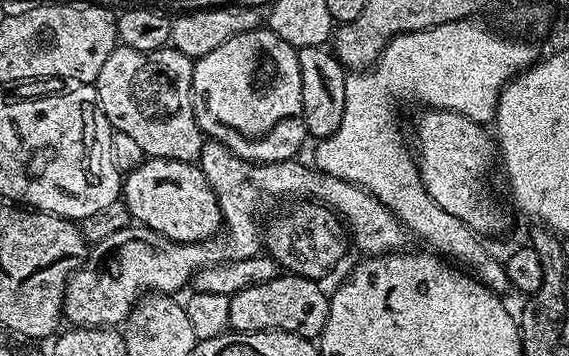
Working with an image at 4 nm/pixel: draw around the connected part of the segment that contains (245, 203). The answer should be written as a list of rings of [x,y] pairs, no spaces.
[[[204,139],[201,154],[197,161],[199,168],[205,174],[209,186],[219,203],[223,215],[221,234],[216,234],[210,240],[199,240],[196,244],[182,244],[180,240],[171,240],[154,232],[152,228],[130,226],[117,230],[104,240],[96,243],[90,249],[87,263],[82,264],[67,281],[67,292],[63,296],[63,314],[68,325],[77,328],[110,328],[119,326],[126,321],[127,315],[135,309],[141,297],[147,293],[175,294],[178,288],[183,288],[194,281],[199,268],[210,264],[220,264],[226,260],[240,260],[261,252],[261,220],[259,224],[259,207],[263,200],[271,200],[274,196],[299,196],[295,198],[310,198],[312,201],[327,205],[338,214],[343,221],[352,245],[363,251],[364,257],[385,256],[388,252],[397,252],[408,247],[409,229],[399,221],[373,194],[364,188],[358,188],[347,180],[326,176],[314,166],[299,164],[298,159],[282,160],[272,164],[256,164],[254,160],[246,160],[231,151],[219,140]]]

